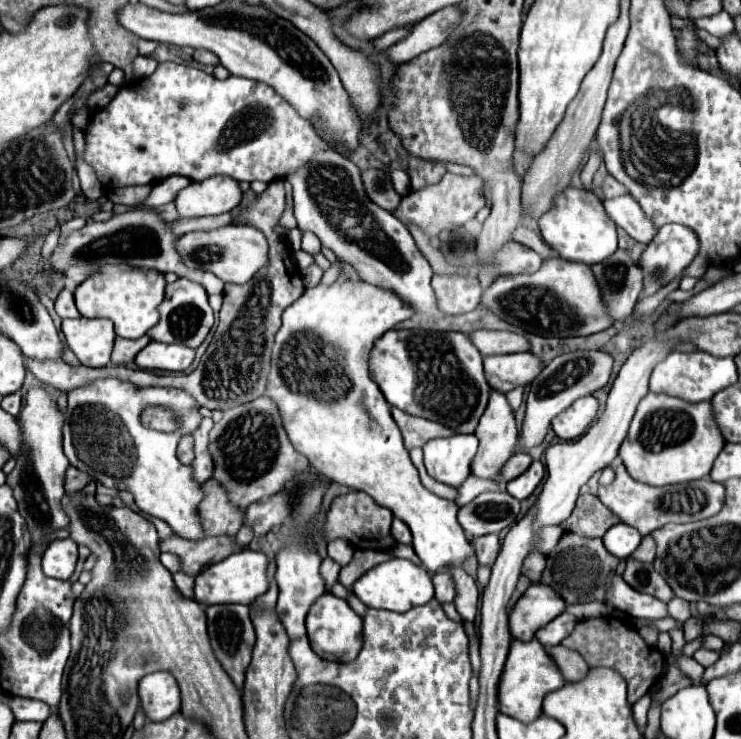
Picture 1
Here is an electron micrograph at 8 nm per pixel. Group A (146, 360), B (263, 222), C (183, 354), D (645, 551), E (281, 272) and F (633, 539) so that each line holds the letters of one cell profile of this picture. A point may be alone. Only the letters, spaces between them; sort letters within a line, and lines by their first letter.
A C
B E
D
F

